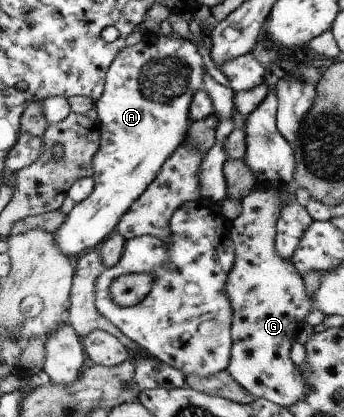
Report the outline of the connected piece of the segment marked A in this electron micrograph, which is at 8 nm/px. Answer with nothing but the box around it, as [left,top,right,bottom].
[54,31,205,260]

